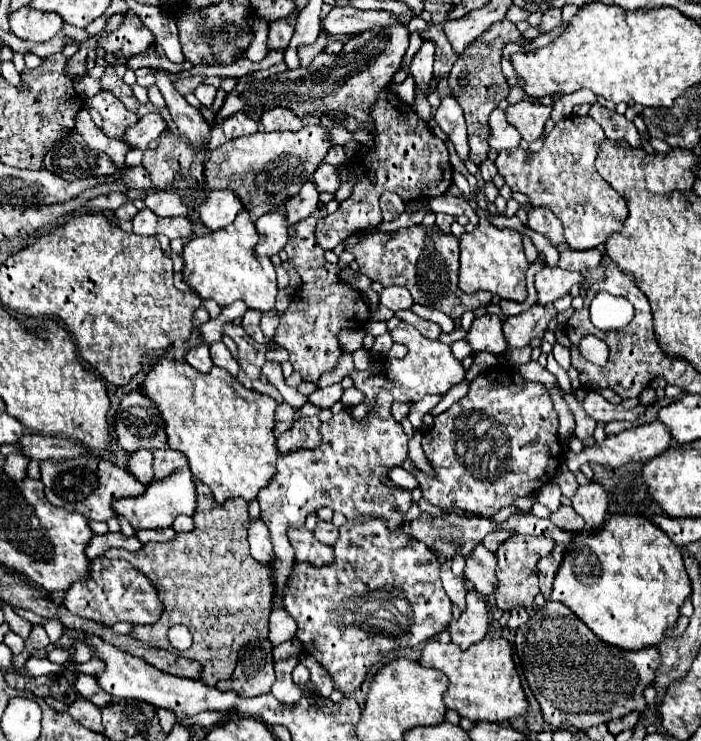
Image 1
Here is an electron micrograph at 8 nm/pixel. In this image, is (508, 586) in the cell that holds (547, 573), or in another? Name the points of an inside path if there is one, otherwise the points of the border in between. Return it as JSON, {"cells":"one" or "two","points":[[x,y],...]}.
{"cells":"two","points":[[540,592],[540,587],[538,584],[537,563],[543,557],[549,556],[553,552],[553,549],[556,547],[556,544]]}

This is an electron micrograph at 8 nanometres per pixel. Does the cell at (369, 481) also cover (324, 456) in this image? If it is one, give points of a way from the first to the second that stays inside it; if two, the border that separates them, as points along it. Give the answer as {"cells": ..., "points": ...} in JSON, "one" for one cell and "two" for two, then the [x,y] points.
{"cells":"one","points":[[355,461]]}

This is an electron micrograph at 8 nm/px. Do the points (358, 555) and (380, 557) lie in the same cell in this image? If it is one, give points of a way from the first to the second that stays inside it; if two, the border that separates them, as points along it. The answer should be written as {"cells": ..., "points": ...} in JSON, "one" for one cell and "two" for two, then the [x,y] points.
{"cells":"one","points":[[371,553]]}

